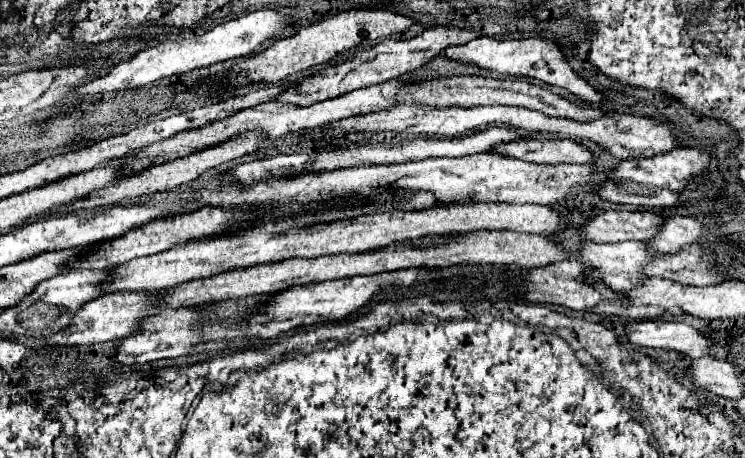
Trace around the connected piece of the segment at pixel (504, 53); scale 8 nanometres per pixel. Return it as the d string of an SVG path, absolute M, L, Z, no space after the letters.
M479 37L479 39L473 39L469 41L467 45L459 45L459 47L449 47L445 49L445 55L449 59L455 59L455 61L465 61L465 63L473 63L473 65L479 65L479 67L485 67L485 69L491 69L495 73L501 73L501 75L515 75L515 77L533 77L533 79L539 79L539 81L545 81L549 85L559 85L559 87L565 87L569 93L577 95L579 99L583 101L589 101L589 103L601 103L605 99L605 95L597 89L593 89L583 77L579 77L567 57L563 55L561 47L557 43L551 43L551 41L545 41L545 39L539 39L539 37L531 37L531 39L517 39L517 41L497 41L497 39L491 39L491 37Z

